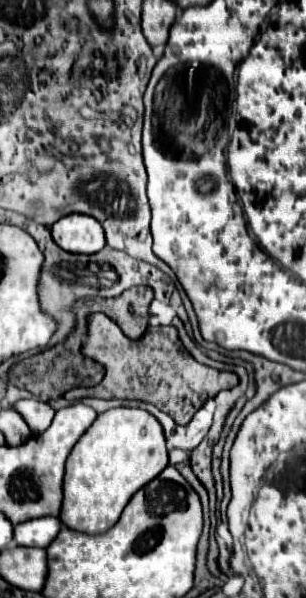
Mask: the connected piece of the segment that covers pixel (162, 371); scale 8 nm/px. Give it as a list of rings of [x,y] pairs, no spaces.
[[[103,313],[91,315],[89,335],[83,345],[85,357],[91,357],[105,367],[105,377],[95,387],[77,387],[65,393],[67,401],[79,401],[83,397],[101,397],[101,399],[141,399],[157,405],[161,411],[171,415],[175,423],[187,425],[205,399],[215,397],[223,389],[231,389],[239,383],[235,373],[217,371],[207,365],[197,363],[189,351],[185,351],[179,333],[175,327],[149,327],[147,333],[131,341],[127,339],[119,325]]]

